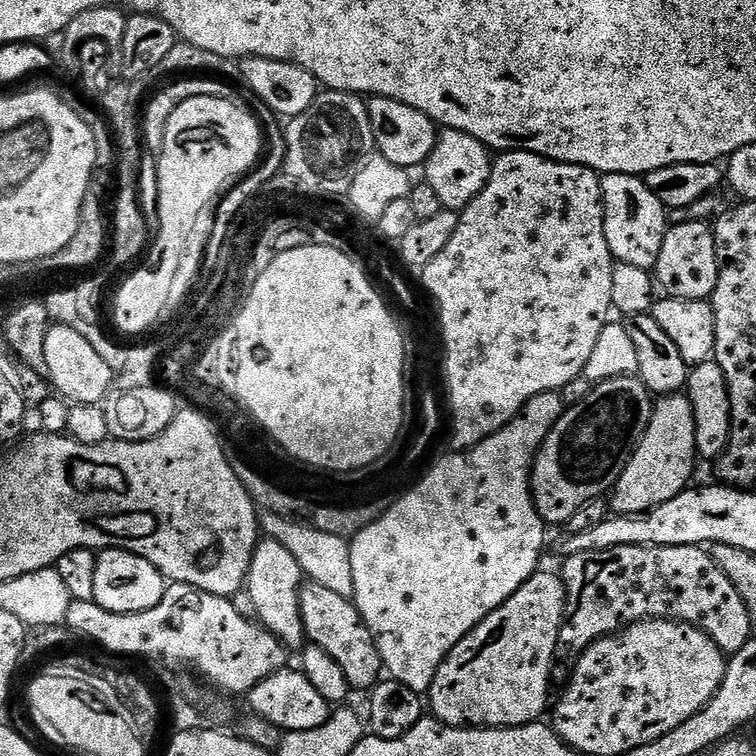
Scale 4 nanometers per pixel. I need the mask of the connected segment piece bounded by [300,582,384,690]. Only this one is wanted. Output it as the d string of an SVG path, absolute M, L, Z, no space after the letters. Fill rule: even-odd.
M305 582L300 586L300 609L307 643L318 645L338 662L346 676L349 689L371 690L380 683L384 663L378 654L378 646L374 646L374 638L362 614L352 600L342 598L342 594L334 594L334 590L321 584Z

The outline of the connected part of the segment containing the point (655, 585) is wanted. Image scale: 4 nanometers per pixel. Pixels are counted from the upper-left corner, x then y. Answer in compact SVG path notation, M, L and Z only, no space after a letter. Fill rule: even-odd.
M614 546L606 550L594 550L567 557L563 561L562 579L568 588L568 610L558 634L556 658L552 661L552 683L556 686L567 684L576 660L603 636L615 636L629 624L642 620L681 620L701 628L705 634L726 654L742 650L746 642L753 639L754 621L738 588L714 562L709 549L704 546Z

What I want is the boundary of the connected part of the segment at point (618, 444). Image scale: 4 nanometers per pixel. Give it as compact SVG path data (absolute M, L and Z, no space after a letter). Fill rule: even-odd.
M639 375L610 378L606 382L595 385L582 398L582 402L565 407L562 418L550 430L544 444L536 454L532 465L532 500L545 525L567 525L569 518L578 514L582 506L591 500L599 500L615 488L622 470L626 470L626 462L634 454L638 442L646 434L648 423L654 407L653 393L642 383Z

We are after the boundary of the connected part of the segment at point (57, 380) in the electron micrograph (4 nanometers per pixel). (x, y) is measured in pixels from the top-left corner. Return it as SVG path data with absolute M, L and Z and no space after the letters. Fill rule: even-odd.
M60 322L58 326L49 327L44 334L44 367L46 376L52 379L52 384L57 393L63 399L72 404L100 404L113 391L112 372L113 365L106 362L106 358L102 358L102 354L98 354L98 350L94 350L94 346L90 342L86 342L86 338L82 338L82 334L78 330L69 328L67 324Z

